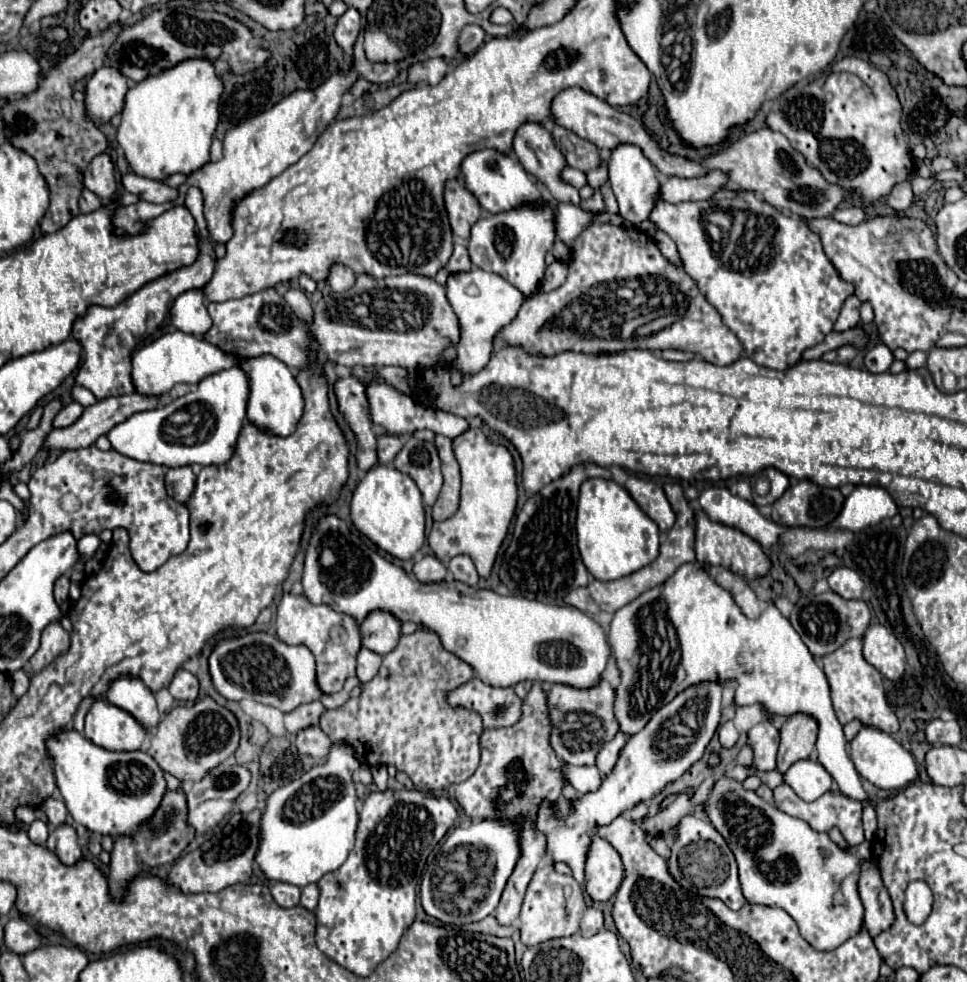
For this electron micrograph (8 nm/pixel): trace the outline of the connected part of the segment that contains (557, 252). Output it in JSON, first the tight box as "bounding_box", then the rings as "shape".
{"bounding_box":[551,241,571,261],"shape":[[[555,241],[551,253],[553,253],[553,257],[559,259],[559,261],[569,261],[569,257],[571,257],[571,249],[569,249],[569,245],[565,245],[563,241]]]}

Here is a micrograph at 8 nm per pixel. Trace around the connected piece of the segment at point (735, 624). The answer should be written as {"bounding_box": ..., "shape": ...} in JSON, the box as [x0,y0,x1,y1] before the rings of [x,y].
{"bounding_box":[609,561,867,801],"shape":[[[693,561],[681,565],[663,585],[645,591],[635,601],[619,609],[615,613],[615,619],[611,621],[609,643],[617,667],[621,669],[621,685],[615,691],[615,715],[625,735],[635,735],[637,731],[641,731],[659,707],[673,701],[677,693],[685,691],[691,685],[703,681],[717,681],[717,683],[735,681],[737,689],[733,703],[737,707],[759,703],[771,719],[791,717],[793,713],[805,713],[813,717],[819,723],[819,733],[815,743],[819,753],[819,763],[831,773],[831,777],[839,785],[839,791],[845,797],[853,801],[867,799],[867,793],[861,785],[861,775],[857,773],[853,761],[845,753],[843,727],[837,721],[831,703],[829,695],[831,689],[827,677],[823,669],[815,663],[813,655],[809,653],[807,645],[801,641],[797,631],[791,627],[789,619],[773,603],[769,603],[765,613],[761,613],[757,619],[745,617],[739,605],[735,603],[733,595],[709,577],[709,573],[705,571],[705,563]]]}

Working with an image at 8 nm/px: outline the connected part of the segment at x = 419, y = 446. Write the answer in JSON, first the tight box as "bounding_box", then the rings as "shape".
{"bounding_box":[393,437,443,505],"shape":[[[409,437],[403,449],[397,453],[393,465],[417,483],[427,505],[433,505],[437,501],[437,495],[443,485],[443,475],[435,443]]]}

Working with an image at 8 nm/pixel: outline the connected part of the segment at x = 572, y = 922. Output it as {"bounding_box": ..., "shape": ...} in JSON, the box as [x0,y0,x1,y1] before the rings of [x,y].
{"bounding_box":[521,865,587,947],"shape":[[[553,865],[541,867],[535,871],[521,907],[521,941],[531,947],[549,939],[575,935],[579,933],[579,923],[585,909],[587,905],[583,899],[583,887],[573,879],[573,875],[561,875],[553,869]]]}

